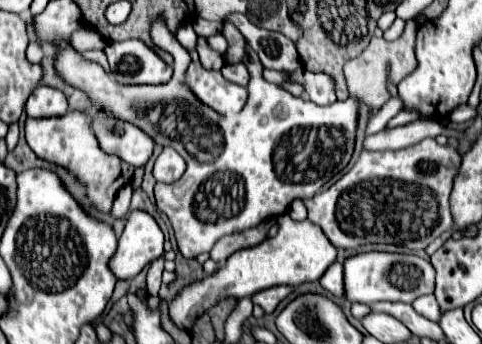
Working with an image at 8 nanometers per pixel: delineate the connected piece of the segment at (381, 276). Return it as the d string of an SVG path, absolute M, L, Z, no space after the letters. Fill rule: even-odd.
M359 253L345 261L345 297L359 303L377 303L377 301L401 301L413 303L421 295L433 293L435 271L433 265L417 255L401 253Z

